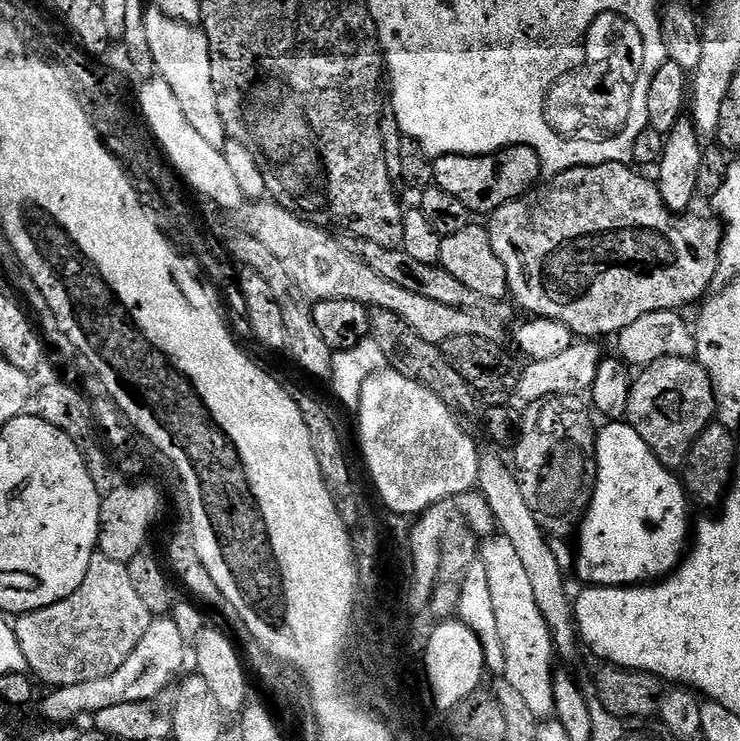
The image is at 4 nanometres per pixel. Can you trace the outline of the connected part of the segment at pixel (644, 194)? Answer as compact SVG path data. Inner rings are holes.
M595 164L589 168L571 168L558 173L557 176L545 179L532 191L519 196L516 200L506 202L496 212L491 213L489 220L492 221L487 221L486 224L490 246L494 246L494 254L498 254L499 261L506 268L506 282L511 299L517 305L520 303L528 314L536 318L562 322L576 338L600 338L598 336L612 338L617 333L626 330L632 322L637 321L644 314L653 314L655 311L684 310L687 304L692 304L695 300L701 301L709 291L707 288L713 287L720 261L722 225L719 219L707 220L704 216L669 212L659 196L655 183L651 179L648 181L646 177L639 176L635 171L639 172L628 164Z

